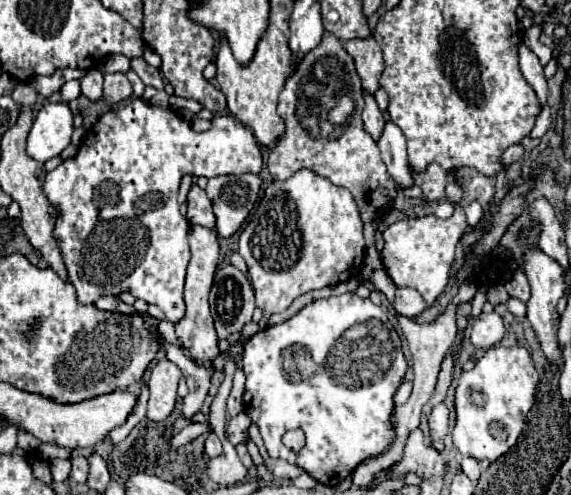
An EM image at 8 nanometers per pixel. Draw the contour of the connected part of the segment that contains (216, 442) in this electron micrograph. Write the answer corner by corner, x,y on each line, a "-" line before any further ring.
211,432
209,436
207,436
207,440
205,440
205,454
209,456
209,458
213,458
213,456
217,456
217,454
221,454
221,450
223,450
223,446
221,446
221,440

